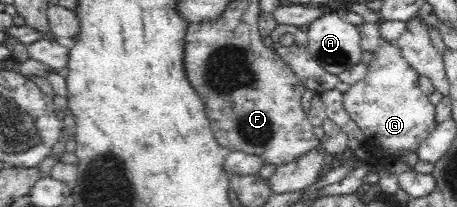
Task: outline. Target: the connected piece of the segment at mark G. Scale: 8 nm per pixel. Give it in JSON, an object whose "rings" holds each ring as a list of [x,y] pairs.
{"rings":[[[381,38],[376,54],[368,64],[366,76],[343,93],[343,107],[365,134],[365,141],[372,155],[381,157],[386,164],[402,155],[403,150],[417,152],[420,144],[438,126],[435,106],[417,84],[419,74],[401,57],[399,50],[397,42],[386,42]]]}

